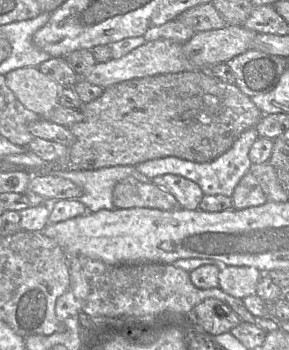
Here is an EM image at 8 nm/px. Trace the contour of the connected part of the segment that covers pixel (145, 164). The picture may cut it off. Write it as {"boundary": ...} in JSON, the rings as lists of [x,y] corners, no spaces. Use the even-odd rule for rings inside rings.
{"boundary":[[[255,128],[244,131],[227,152],[210,162],[198,163],[174,156],[167,156],[143,161],[136,164],[135,167],[151,180],[156,176],[164,174],[180,175],[198,184],[206,195],[225,195],[231,197],[239,181],[250,170],[252,163],[249,159],[249,151],[258,137],[259,135]]]}

